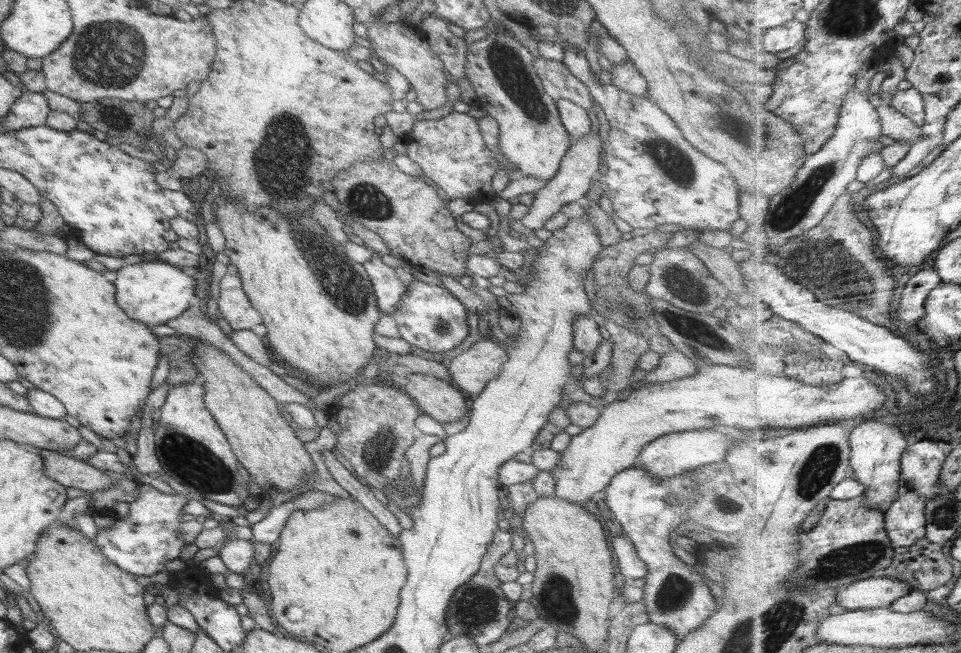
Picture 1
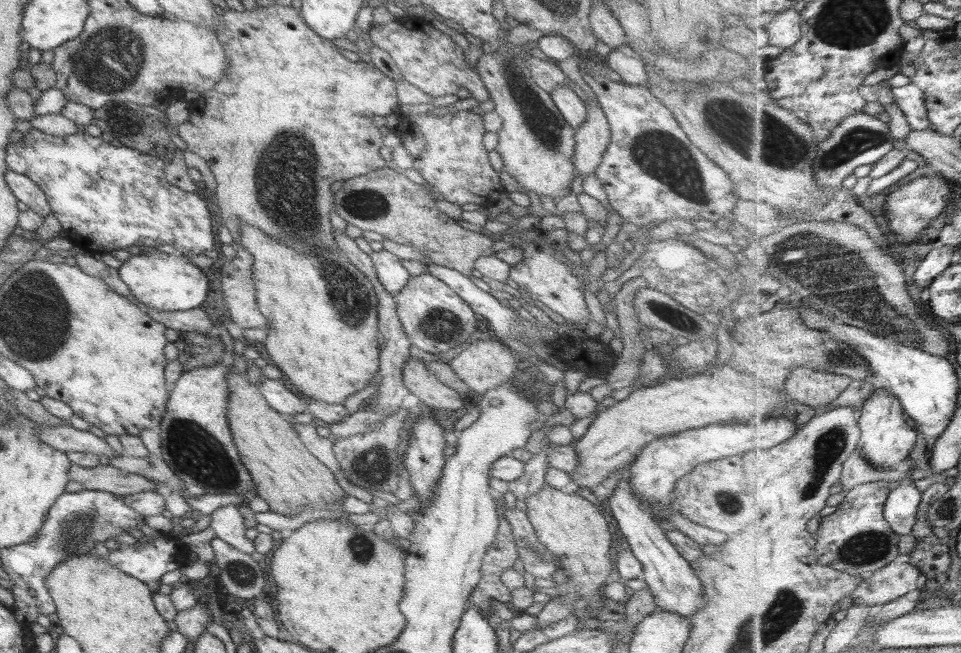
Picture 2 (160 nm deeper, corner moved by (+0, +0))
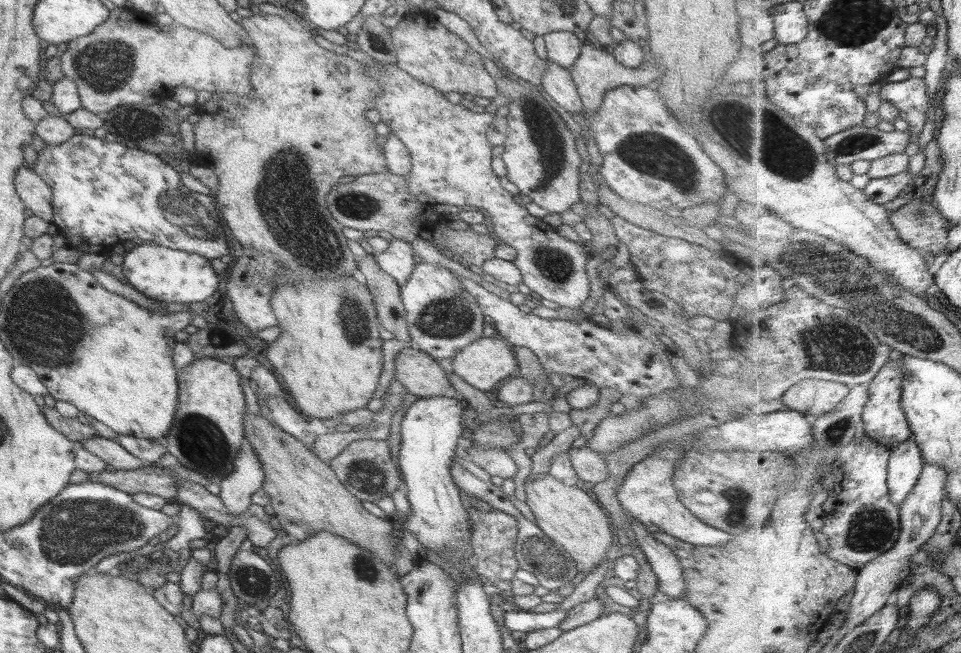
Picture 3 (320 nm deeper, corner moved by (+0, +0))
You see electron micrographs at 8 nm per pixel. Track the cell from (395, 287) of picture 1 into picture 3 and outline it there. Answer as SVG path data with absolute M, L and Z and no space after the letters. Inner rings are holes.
M391 238L387 249L375 256L378 268L393 278L397 284L403 284L415 266L415 258L410 242Z

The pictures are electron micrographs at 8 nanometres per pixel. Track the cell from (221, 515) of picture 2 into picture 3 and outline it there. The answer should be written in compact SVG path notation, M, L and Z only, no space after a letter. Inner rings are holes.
M243 442L233 459L233 470L220 480L218 497L230 515L245 511L251 494L261 487L263 472L257 461L252 446Z

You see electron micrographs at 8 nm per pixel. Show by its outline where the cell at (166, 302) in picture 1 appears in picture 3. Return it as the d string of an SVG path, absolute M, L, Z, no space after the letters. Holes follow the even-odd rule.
M141 243L129 252L124 252L120 265L127 282L153 301L178 302L183 305L203 303L216 290L219 280L210 260L205 257L153 243Z

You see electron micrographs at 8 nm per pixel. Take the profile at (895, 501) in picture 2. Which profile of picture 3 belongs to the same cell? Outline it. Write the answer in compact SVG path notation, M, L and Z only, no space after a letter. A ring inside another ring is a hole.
M913 438L893 447L889 461L888 485L899 506L911 494L924 470L922 450Z

